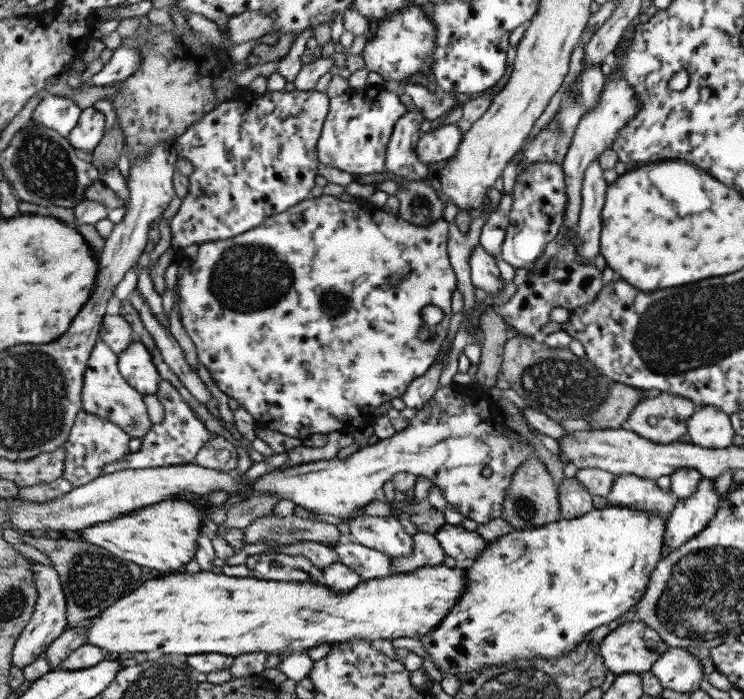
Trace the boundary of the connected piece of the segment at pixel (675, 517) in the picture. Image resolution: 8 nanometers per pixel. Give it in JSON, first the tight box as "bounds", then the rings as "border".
{"bounds":[663,478,723,552],"border":[[[702,478],[698,490],[690,498],[679,499],[666,519],[663,544],[672,552],[704,530],[708,521],[716,514],[723,496],[716,492],[714,483],[715,480]]]}

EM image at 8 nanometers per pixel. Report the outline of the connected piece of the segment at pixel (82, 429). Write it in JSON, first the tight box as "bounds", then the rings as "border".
{"bounds":[63,410,134,487],"border":[[[84,410],[74,425],[70,440],[66,445],[66,472],[63,478],[75,487],[81,487],[106,474],[106,466],[122,461],[132,453],[134,435],[128,434],[122,426],[112,420],[104,420],[102,416],[90,414]]]}

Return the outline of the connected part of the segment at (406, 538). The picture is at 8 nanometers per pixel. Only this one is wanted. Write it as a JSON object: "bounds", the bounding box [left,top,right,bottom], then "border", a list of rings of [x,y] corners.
{"bounds":[350,513,415,558],"border":[[[359,513],[350,521],[351,533],[359,544],[380,550],[392,558],[409,558],[415,538],[404,530],[398,516]]]}

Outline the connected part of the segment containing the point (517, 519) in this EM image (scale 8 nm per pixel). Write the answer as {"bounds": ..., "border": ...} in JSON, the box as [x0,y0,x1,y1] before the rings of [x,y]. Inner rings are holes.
{"bounds":[503,458,565,530],"border":[[[530,458],[516,472],[514,484],[505,502],[503,518],[511,522],[517,530],[534,530],[565,519],[559,485],[539,458]]]}

